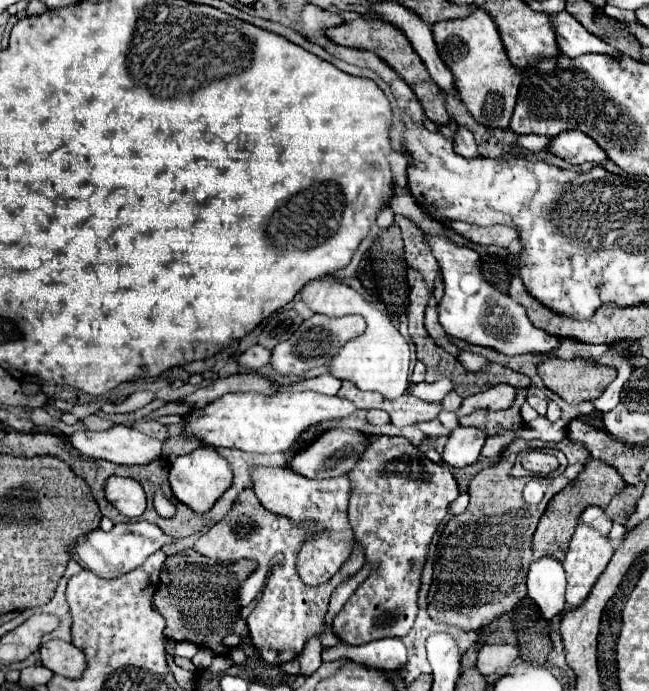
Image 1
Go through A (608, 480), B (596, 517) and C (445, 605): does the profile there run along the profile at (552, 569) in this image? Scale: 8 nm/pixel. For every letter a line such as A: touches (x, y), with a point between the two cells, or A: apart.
A: touches (549, 556)
B: apart
C: touches (525, 579)

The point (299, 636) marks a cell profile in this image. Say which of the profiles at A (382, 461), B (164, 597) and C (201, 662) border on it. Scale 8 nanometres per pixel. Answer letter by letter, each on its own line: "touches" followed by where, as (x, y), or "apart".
A: touches (362, 551)
B: touches (229, 561)
C: apart

